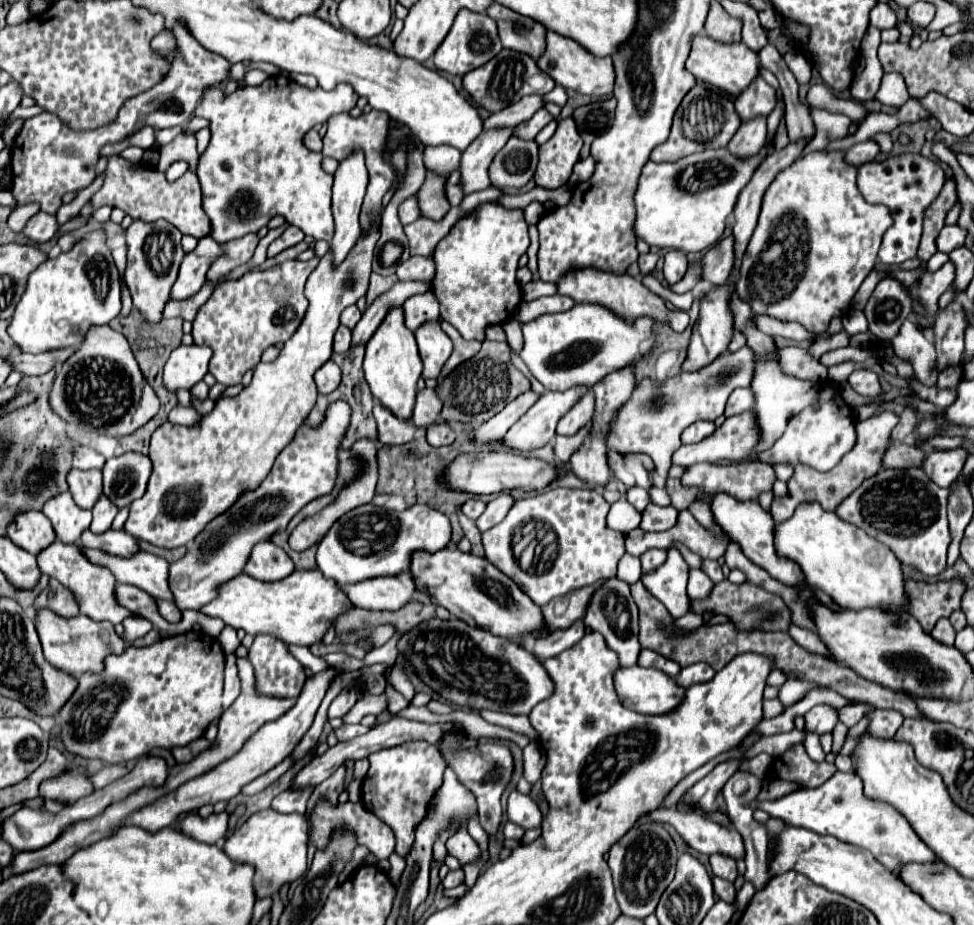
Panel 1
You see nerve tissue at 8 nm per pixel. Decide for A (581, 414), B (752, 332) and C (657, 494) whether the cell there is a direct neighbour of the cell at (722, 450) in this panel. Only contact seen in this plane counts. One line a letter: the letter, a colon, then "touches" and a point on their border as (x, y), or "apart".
A: apart
B: touches (756, 434)
C: apart

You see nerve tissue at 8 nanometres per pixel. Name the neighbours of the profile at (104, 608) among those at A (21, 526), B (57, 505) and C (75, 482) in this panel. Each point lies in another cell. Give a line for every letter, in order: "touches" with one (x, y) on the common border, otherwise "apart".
A: touches (46, 546)
B: touches (64, 542)
C: apart

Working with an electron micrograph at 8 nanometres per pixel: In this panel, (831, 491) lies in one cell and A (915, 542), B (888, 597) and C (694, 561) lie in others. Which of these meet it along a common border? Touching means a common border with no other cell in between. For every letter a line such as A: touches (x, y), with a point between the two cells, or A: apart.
A: touches (857, 486)
B: touches (805, 501)
C: apart

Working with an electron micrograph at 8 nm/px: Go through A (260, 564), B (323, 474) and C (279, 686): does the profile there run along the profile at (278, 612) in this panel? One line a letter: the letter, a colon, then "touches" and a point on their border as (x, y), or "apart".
A: touches (267, 580)
B: touches (218, 588)
C: touches (274, 637)

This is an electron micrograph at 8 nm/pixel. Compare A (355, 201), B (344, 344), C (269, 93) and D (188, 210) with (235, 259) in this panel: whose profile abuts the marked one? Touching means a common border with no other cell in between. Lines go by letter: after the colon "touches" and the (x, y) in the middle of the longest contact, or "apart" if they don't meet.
A: apart
B: apart
C: touches (239, 237)
D: apart

